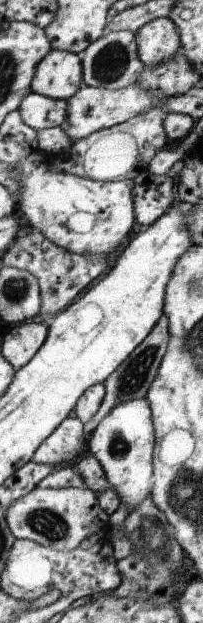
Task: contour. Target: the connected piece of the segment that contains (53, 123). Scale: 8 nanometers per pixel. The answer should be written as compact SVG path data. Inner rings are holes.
M35 92L25 97L19 113L32 128L41 130L64 125L68 100L57 100Z

